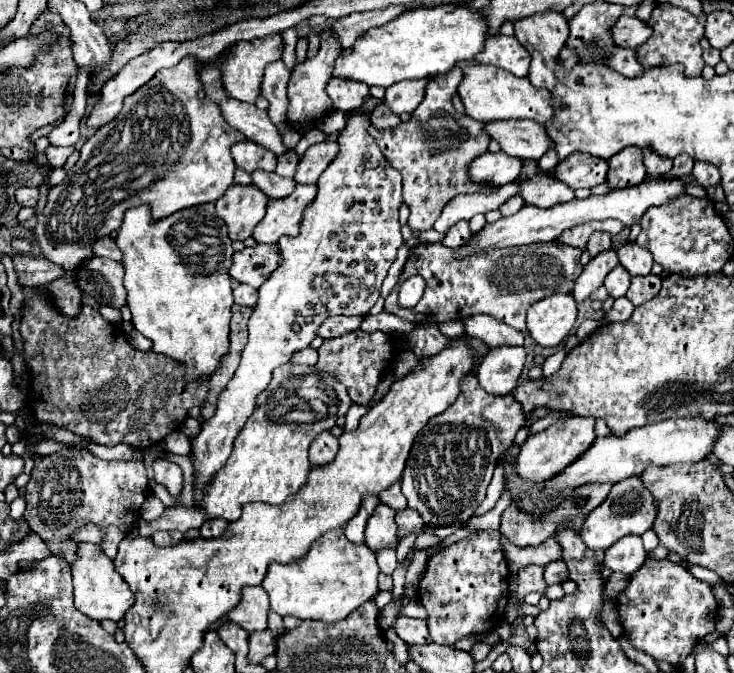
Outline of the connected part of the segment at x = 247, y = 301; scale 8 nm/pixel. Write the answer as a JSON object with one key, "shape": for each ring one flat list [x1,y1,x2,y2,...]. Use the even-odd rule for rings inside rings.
{"shape":[[238,284,234,288,234,302,244,304,244,306,256,306,258,300,258,290,248,286,248,284]]}

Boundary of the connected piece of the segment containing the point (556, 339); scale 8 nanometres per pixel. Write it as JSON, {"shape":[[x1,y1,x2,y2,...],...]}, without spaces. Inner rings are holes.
{"shape":[[552,294,528,308,528,330,540,346,558,346,574,328,576,302,572,294]]}

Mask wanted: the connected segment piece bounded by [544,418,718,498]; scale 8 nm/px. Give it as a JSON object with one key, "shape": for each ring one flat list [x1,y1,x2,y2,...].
{"shape":[[662,420,656,424,640,426,630,430,626,436,606,436,596,438,592,446,576,458,570,466,566,466,560,474,552,476,544,482,544,494,554,498,556,492,574,490,582,484,590,482,620,482,630,476,640,476,646,466,668,466,668,464,682,464,682,462,698,462,712,452,718,434,718,422,706,420]]}

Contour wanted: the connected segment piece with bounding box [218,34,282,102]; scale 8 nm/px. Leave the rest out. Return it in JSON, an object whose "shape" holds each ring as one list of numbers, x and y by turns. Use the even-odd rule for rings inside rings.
{"shape":[[280,34,256,38,250,42,238,42,228,56,218,64,222,72,222,82,232,98,254,102,260,94,260,80,264,66,280,60,282,56,282,38]]}

